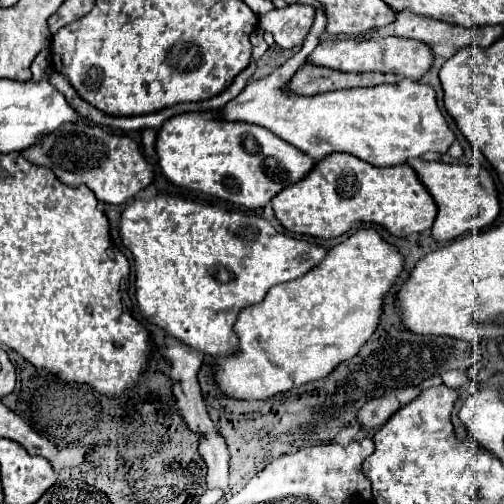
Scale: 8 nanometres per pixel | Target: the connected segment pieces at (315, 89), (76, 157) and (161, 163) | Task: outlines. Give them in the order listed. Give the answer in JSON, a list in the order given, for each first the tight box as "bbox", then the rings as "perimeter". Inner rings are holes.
[{"bbox":[288,63,400,95],"perimeter":[[[304,63],[288,81],[288,89],[298,95],[318,95],[326,91],[340,91],[350,87],[376,87],[380,83],[396,83],[400,77],[384,73],[342,73],[328,67]]]},{"bbox":[20,123,154,205],"perimeter":[[[64,123],[56,131],[42,135],[38,143],[20,151],[20,155],[40,167],[48,167],[64,185],[90,187],[98,201],[122,205],[154,179],[152,167],[142,157],[138,143],[126,135],[114,135],[98,125]]]},{"bbox":[156,109,316,209],"perimeter":[[[220,109],[188,111],[166,119],[156,135],[156,153],[158,167],[170,183],[248,209],[260,209],[270,203],[276,193],[300,181],[316,163],[260,125],[222,119]]]}]

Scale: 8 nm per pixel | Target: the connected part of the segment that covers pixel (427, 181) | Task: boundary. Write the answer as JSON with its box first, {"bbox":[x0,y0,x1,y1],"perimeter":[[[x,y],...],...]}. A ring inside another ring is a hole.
{"bbox":[408,159,500,241],"perimeter":[[[408,159],[408,165],[418,171],[420,181],[438,205],[438,223],[432,225],[432,237],[436,241],[450,241],[468,231],[490,227],[496,221],[500,213],[500,199],[494,179],[486,169],[468,163],[428,163],[424,159]]]}

